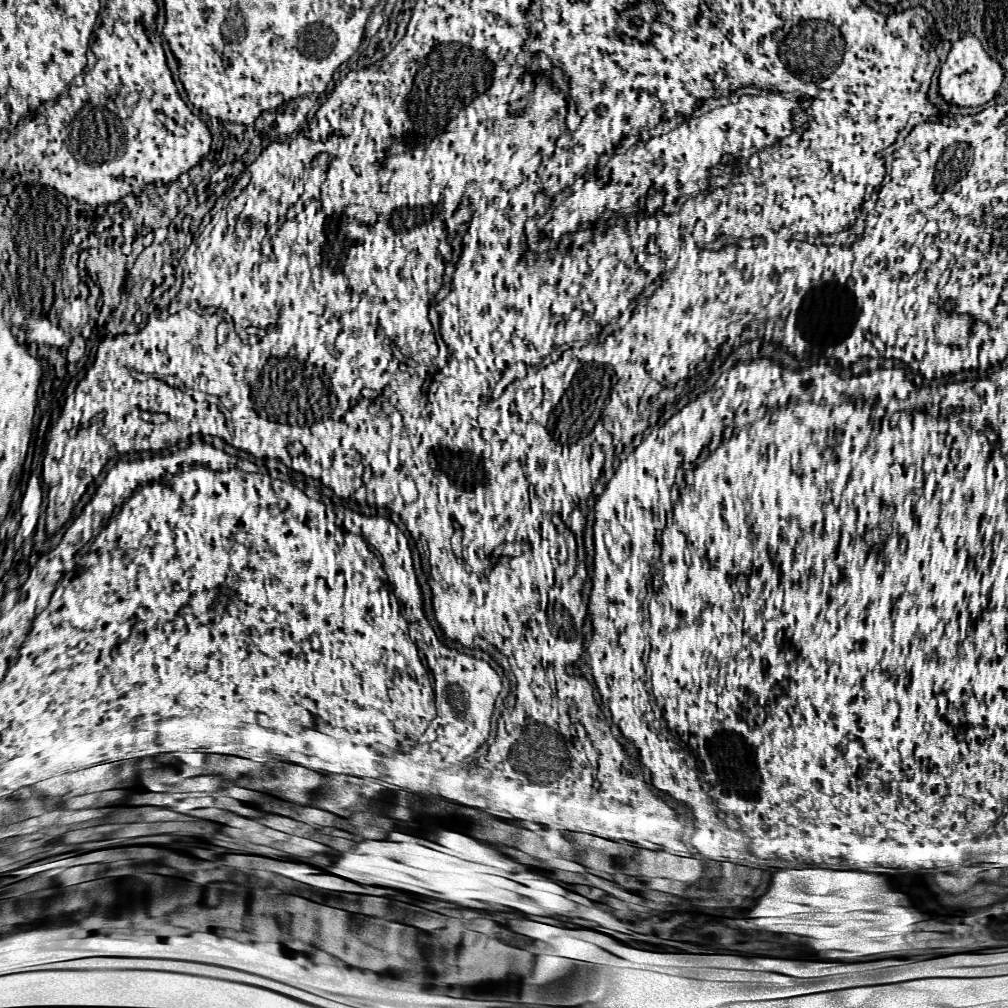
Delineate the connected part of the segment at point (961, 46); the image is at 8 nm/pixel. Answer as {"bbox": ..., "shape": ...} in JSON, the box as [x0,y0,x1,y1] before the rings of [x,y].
{"bbox":[938,35,1004,107],"shape":[[[966,35],[952,45],[938,79],[940,79],[940,95],[948,103],[954,103],[958,107],[980,107],[998,93],[1004,81],[1004,67],[984,51],[976,35]]]}

